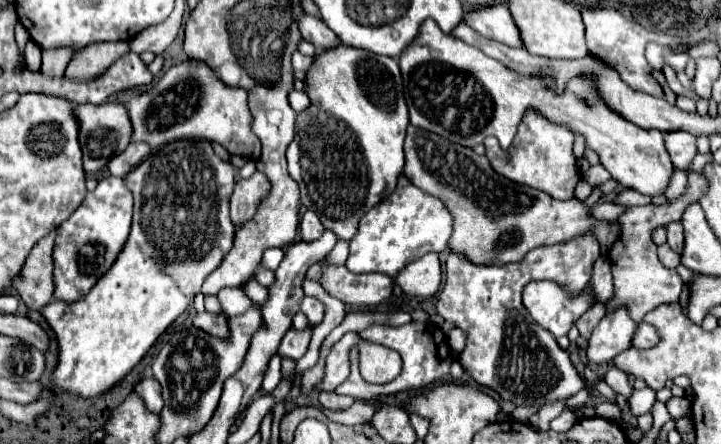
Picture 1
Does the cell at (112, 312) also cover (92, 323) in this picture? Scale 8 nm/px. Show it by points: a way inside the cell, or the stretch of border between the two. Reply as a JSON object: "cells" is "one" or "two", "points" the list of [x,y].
{"cells":"one","points":[[100,314]]}

